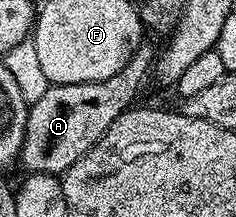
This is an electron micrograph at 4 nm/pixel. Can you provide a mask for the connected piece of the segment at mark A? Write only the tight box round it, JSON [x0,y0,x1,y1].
[21,43,157,175]

